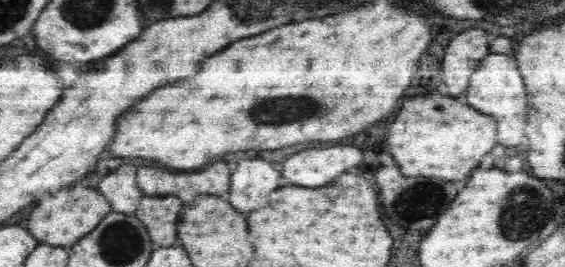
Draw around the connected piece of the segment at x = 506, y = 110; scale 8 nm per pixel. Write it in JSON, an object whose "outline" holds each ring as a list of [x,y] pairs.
{"outline":[[[490,54],[480,62],[480,68],[472,74],[470,88],[466,90],[468,104],[482,114],[490,114],[498,122],[498,144],[504,146],[516,146],[516,144],[528,144],[524,138],[526,130],[526,110],[528,110],[528,100],[526,100],[526,86],[524,80],[518,72],[516,60],[506,54]]]}

